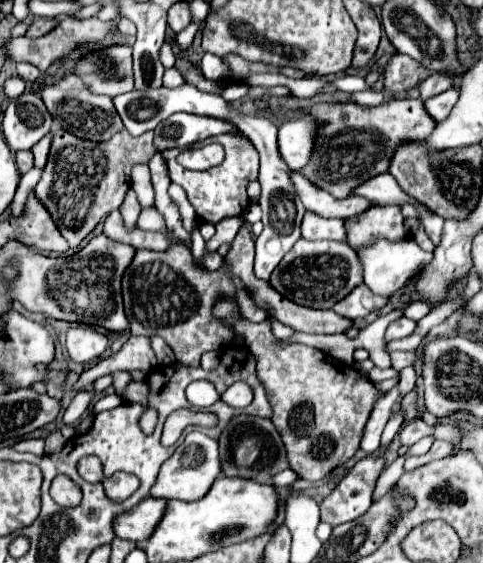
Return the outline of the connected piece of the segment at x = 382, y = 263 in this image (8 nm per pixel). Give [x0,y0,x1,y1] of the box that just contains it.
[358,237,434,298]

